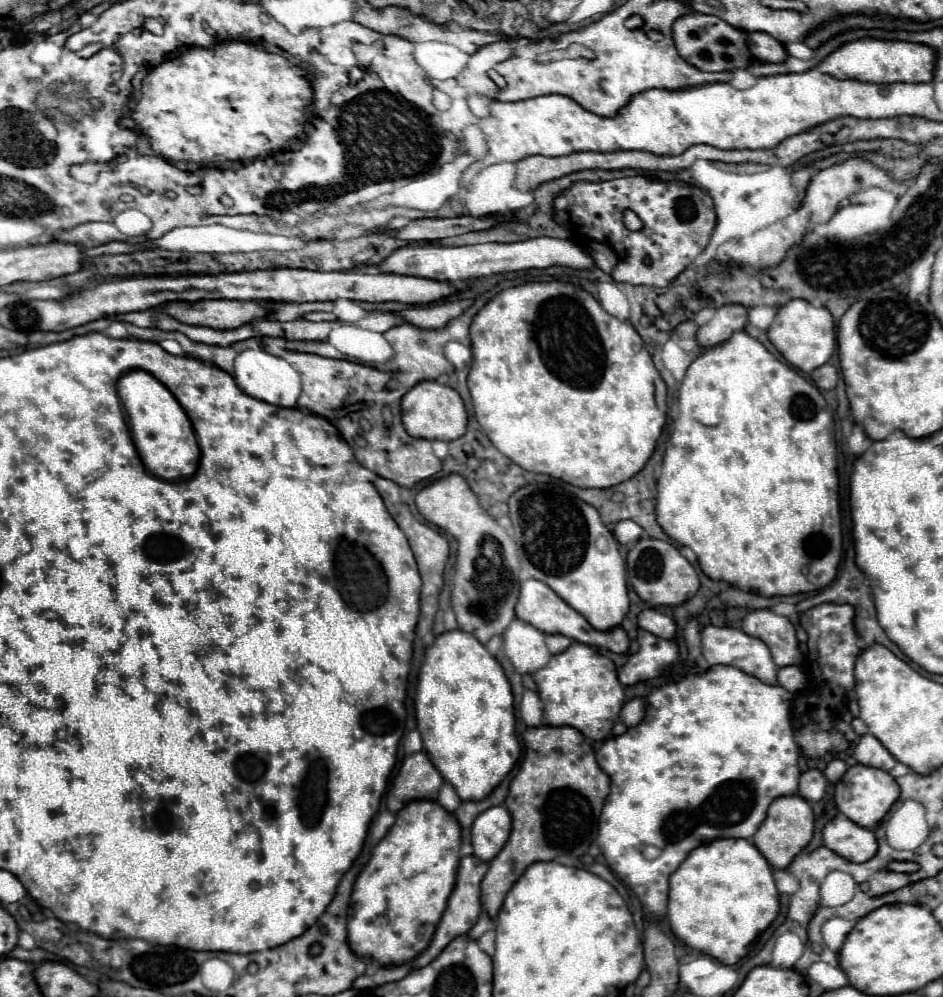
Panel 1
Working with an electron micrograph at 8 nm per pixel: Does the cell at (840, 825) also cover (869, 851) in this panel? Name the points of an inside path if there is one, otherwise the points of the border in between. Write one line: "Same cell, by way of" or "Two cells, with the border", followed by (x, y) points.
Same cell, by way of (857, 835)

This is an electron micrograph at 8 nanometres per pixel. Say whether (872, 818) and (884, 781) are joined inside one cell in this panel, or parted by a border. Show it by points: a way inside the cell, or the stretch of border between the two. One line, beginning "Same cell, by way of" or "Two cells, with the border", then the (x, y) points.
Same cell, by way of (872, 816)

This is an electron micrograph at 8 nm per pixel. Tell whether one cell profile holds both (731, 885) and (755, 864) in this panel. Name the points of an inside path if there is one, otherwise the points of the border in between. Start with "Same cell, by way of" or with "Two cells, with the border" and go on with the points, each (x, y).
Same cell, by way of (747, 879)

